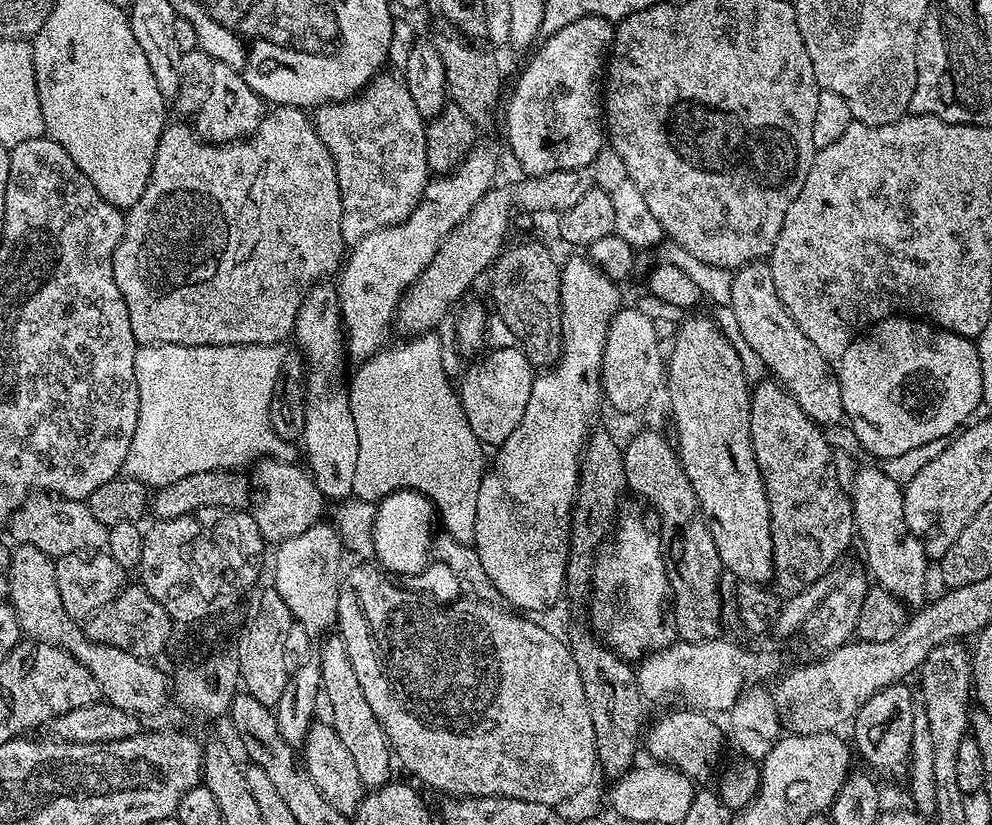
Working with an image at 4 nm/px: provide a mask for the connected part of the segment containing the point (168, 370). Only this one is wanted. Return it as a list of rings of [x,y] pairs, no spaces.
[[[150,344],[136,349],[134,370],[138,382],[138,426],[134,426],[134,438],[130,442],[130,450],[126,454],[123,475],[134,478],[138,482],[147,484],[149,489],[165,488],[178,478],[186,478],[186,474],[198,474],[206,470],[236,470],[240,464],[259,461],[261,458],[271,458],[292,462],[297,459],[298,448],[295,443],[278,438],[274,434],[274,426],[270,426],[270,398],[276,392],[276,384],[280,380],[280,368],[284,365],[285,349],[280,344],[203,344],[202,346],[186,346],[185,344]]]

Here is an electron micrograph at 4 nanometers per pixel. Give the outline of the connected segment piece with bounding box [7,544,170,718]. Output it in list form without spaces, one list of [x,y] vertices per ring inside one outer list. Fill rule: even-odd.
[[[16,544],[11,549],[11,553],[7,599],[16,612],[21,633],[33,640],[40,640],[43,644],[53,644],[55,648],[61,648],[63,652],[70,653],[78,662],[82,662],[86,666],[86,670],[90,670],[90,674],[94,674],[100,687],[101,697],[107,703],[132,712],[141,718],[162,715],[168,708],[168,700],[170,704],[170,680],[169,677],[168,680],[164,677],[163,670],[155,668],[152,665],[155,663],[151,659],[135,656],[126,650],[118,650],[118,646],[99,644],[88,638],[87,631],[73,620],[70,614],[66,614],[66,610],[62,606],[62,594],[58,594],[56,560],[53,557],[42,554],[42,550],[38,550],[38,546],[30,546],[29,544]]]

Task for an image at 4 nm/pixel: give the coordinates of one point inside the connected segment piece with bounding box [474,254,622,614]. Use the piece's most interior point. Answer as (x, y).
(524, 523)

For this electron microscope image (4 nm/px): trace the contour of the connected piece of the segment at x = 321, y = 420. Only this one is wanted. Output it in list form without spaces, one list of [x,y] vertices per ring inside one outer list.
[[[321,282],[311,288],[304,297],[302,306],[296,315],[294,341],[300,349],[299,355],[306,365],[306,422],[302,437],[302,452],[308,455],[307,471],[316,483],[317,493],[321,497],[329,496],[333,502],[343,501],[352,496],[354,486],[354,470],[358,470],[358,430],[354,430],[354,414],[350,410],[348,393],[345,385],[340,385],[340,371],[346,361],[346,333],[340,318],[340,297],[337,289]]]

